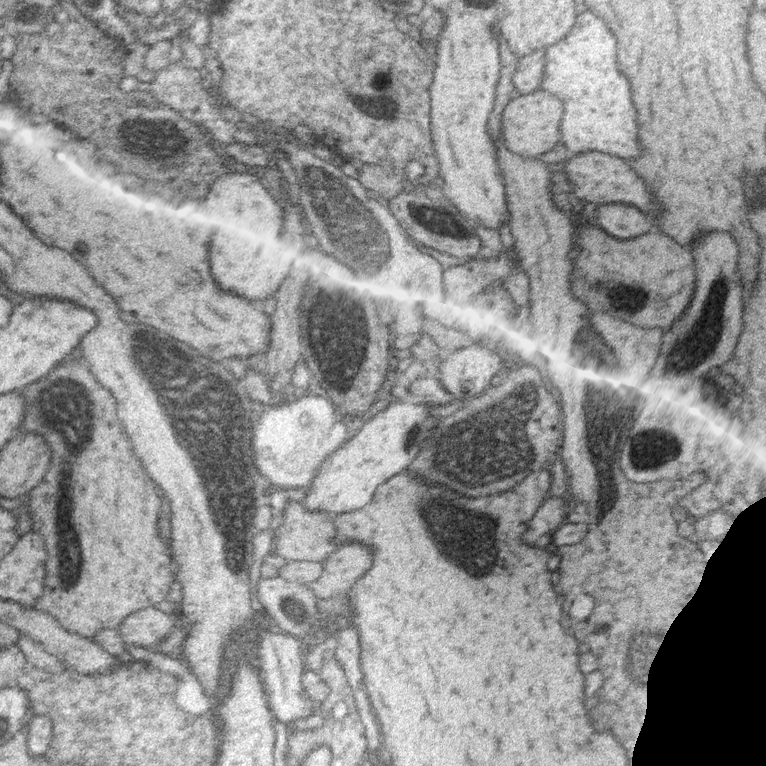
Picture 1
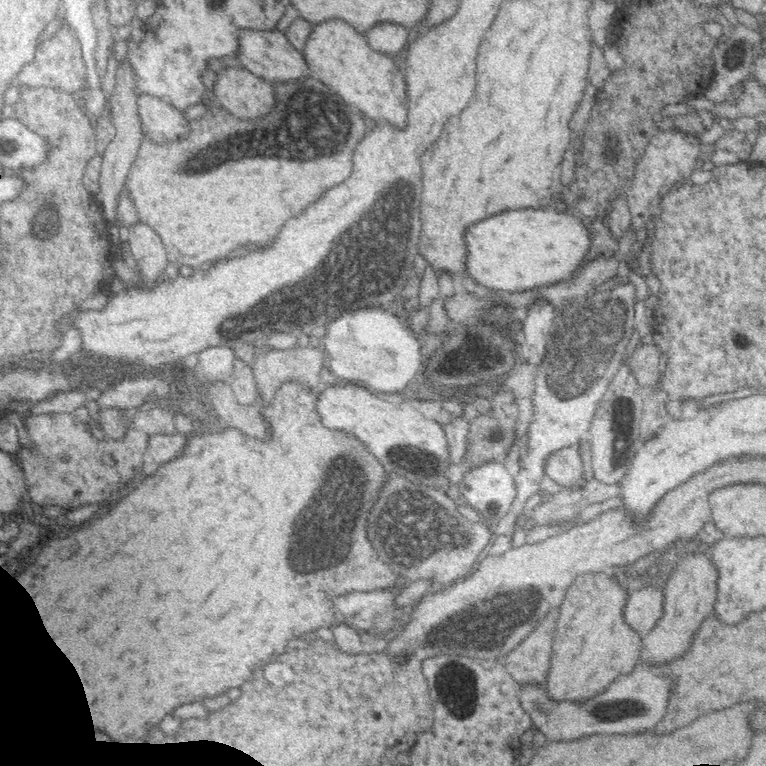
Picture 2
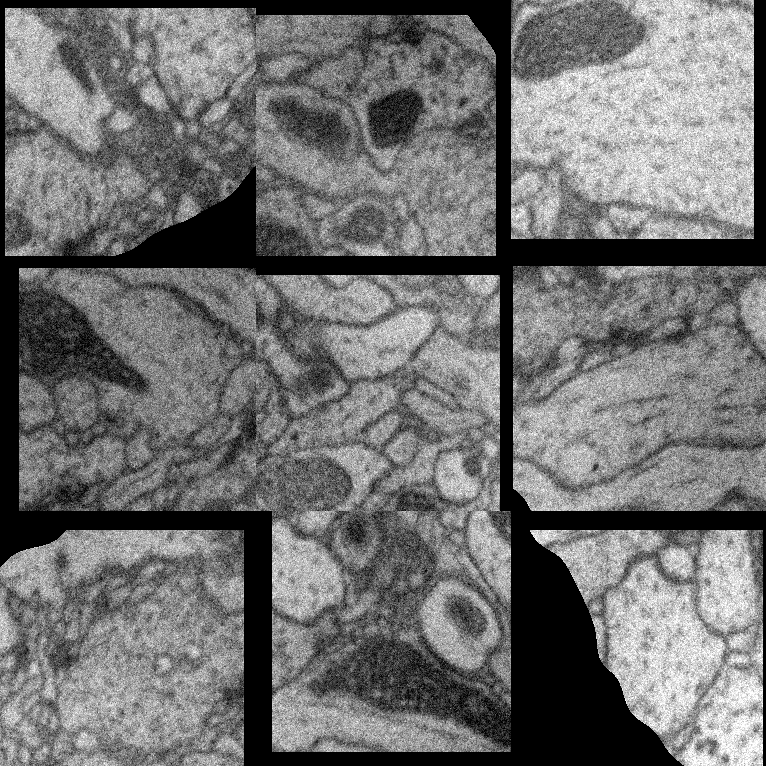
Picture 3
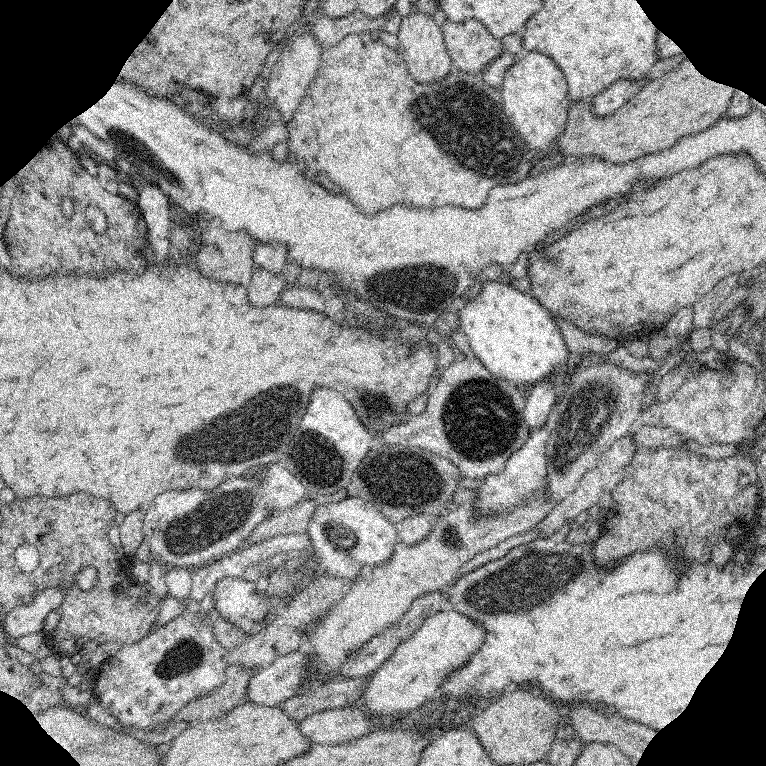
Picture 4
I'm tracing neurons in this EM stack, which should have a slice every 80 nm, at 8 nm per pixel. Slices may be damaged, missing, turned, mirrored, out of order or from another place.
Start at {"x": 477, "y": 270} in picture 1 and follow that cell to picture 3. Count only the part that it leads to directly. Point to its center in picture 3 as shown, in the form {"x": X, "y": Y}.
{"x": 400, "y": 450}

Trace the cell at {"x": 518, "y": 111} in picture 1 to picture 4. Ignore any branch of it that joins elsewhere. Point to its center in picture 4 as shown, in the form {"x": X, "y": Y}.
{"x": 519, "y": 728}

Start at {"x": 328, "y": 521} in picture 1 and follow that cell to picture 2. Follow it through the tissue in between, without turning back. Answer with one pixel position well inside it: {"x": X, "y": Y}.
{"x": 271, "y": 369}

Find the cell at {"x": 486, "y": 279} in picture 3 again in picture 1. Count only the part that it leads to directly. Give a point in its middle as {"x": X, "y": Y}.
{"x": 623, "y": 220}

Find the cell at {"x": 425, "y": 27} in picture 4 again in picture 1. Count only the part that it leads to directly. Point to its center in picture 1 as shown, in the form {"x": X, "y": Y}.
{"x": 19, "y": 466}

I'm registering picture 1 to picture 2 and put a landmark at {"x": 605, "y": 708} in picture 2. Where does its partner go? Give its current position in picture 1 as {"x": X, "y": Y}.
{"x": 722, "y": 280}

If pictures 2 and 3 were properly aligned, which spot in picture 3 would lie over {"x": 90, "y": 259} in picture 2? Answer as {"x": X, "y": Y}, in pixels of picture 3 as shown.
{"x": 17, "y": 165}

